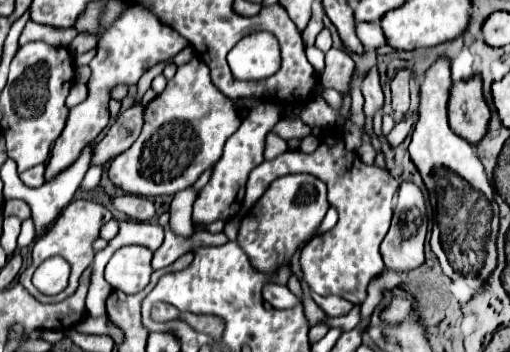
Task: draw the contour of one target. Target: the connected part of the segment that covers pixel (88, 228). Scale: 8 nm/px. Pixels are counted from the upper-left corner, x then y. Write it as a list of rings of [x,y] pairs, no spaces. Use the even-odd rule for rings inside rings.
[[[76,199],[76,201],[72,201],[72,203],[58,215],[58,219],[56,219],[54,225],[50,227],[50,231],[34,243],[32,263],[30,263],[30,267],[20,275],[20,283],[28,289],[28,293],[34,295],[40,303],[58,303],[58,301],[70,297],[70,295],[78,289],[78,279],[80,279],[82,271],[94,261],[94,253],[96,253],[96,251],[94,251],[92,243],[100,237],[102,225],[108,223],[110,219],[112,219],[112,213],[110,213],[104,205],[100,205],[100,203],[94,203],[94,201],[88,201],[88,199]],[[54,255],[60,255],[62,259],[66,259],[66,261],[70,263],[70,267],[72,267],[72,273],[70,273],[70,283],[68,283],[68,287],[66,287],[62,293],[48,297],[48,295],[42,295],[42,293],[32,285],[32,275],[34,275],[34,271],[36,271],[46,259],[50,259],[50,257],[54,257]]]

